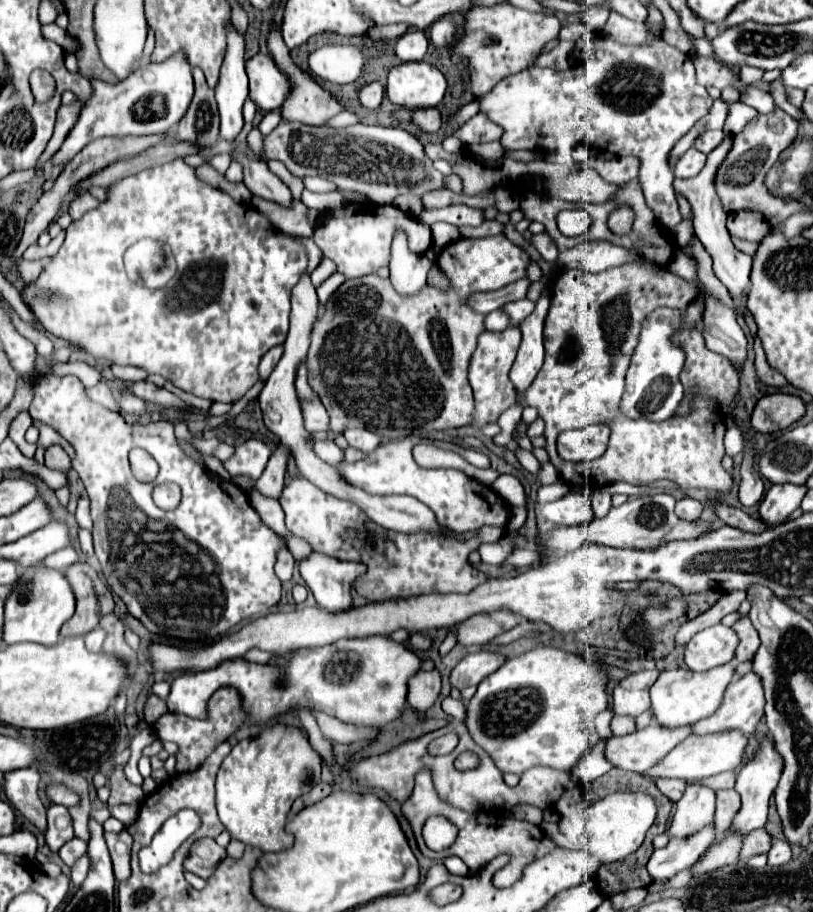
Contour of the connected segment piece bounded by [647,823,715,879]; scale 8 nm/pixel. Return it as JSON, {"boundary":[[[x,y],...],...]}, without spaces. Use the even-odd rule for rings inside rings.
{"boundary":[[[713,823],[703,827],[703,831],[689,835],[687,839],[671,837],[667,847],[653,851],[653,855],[647,863],[649,875],[653,879],[663,879],[663,877],[671,879],[685,867],[691,867],[699,859],[699,855],[705,853],[705,849],[711,845],[713,839],[715,839]]]}

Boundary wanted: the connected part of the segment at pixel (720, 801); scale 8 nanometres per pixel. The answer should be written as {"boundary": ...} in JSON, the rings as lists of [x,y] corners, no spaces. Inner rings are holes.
{"boundary":[[[735,789],[717,791],[717,811],[715,811],[715,829],[725,831],[733,823],[735,813],[741,807],[739,793]]]}

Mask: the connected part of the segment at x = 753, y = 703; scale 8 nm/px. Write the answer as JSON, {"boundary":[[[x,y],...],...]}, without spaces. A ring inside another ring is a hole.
{"boundary":[[[747,673],[735,681],[729,683],[727,691],[725,691],[725,697],[723,697],[723,703],[721,707],[707,719],[695,723],[691,729],[693,729],[693,735],[711,735],[711,733],[719,733],[719,731],[743,731],[743,733],[753,733],[759,719],[763,717],[763,705],[765,705],[765,697],[763,697],[763,685],[761,685],[761,679],[755,675],[755,673]]]}

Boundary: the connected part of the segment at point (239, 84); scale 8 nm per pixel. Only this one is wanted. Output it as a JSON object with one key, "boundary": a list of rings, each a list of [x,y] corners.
{"boundary":[[[227,23],[227,51],[221,65],[221,77],[215,87],[215,99],[221,115],[221,137],[235,139],[243,129],[243,103],[247,99],[247,73],[245,73],[245,37],[233,25]]]}

